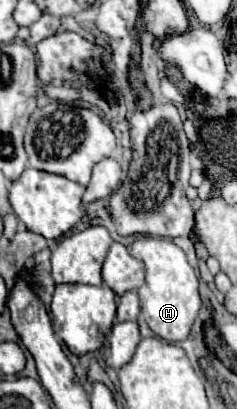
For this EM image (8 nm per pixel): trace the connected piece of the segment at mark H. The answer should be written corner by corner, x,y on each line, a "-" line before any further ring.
140,237
132,243
130,255
142,259
146,265
146,283
138,289
144,321
154,331
154,335
166,341
184,341
200,309
198,277
190,267
186,253
170,239

